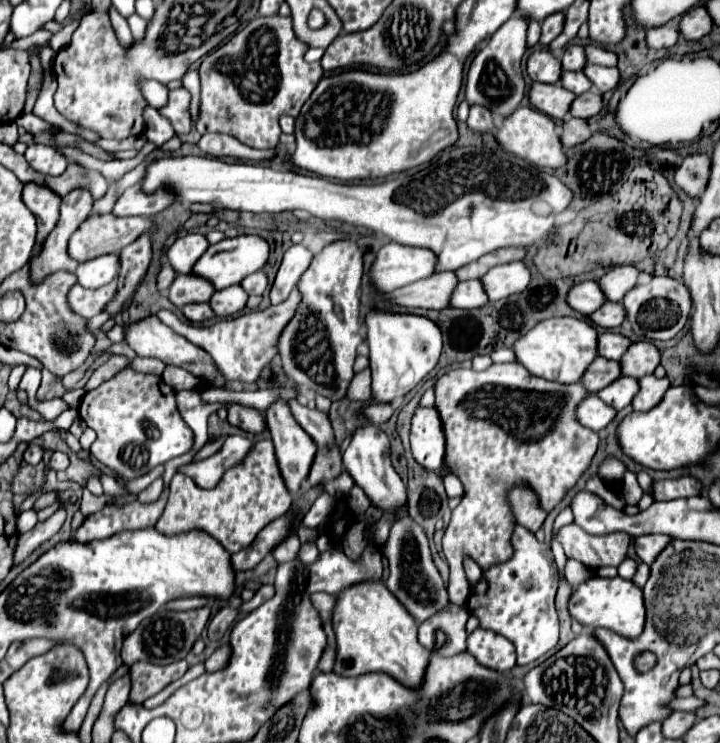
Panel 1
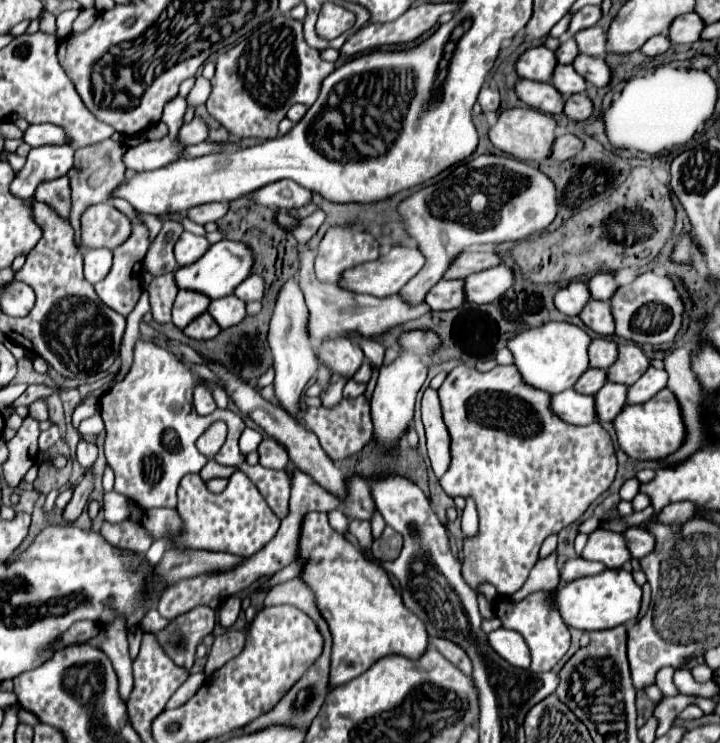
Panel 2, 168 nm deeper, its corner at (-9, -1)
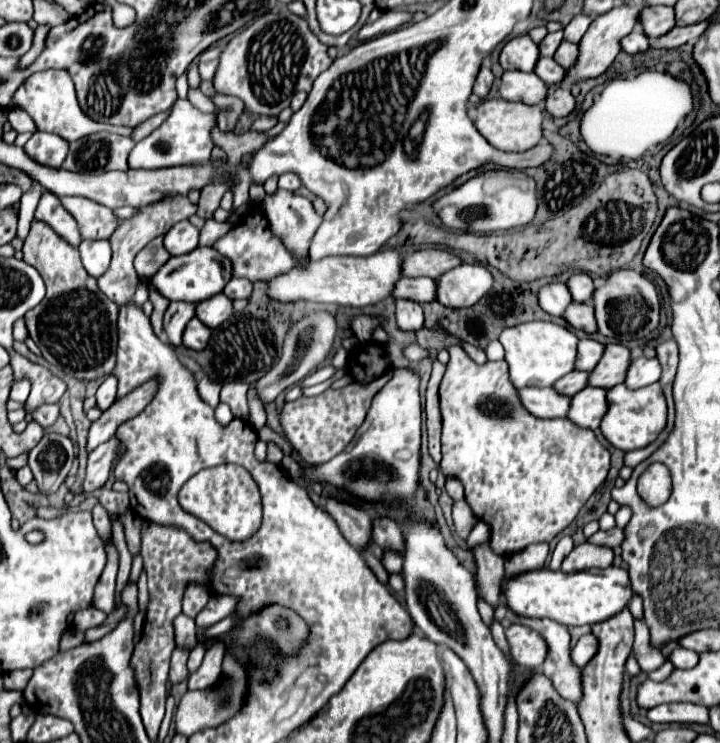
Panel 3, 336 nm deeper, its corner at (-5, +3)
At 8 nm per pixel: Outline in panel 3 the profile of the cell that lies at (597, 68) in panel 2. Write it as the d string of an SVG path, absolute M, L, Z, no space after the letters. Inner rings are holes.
M563 40L563 44L559 46L559 50L555 52L553 58L555 58L565 70L571 70L571 68L575 66L575 62L577 62L577 56L579 56L579 46Z

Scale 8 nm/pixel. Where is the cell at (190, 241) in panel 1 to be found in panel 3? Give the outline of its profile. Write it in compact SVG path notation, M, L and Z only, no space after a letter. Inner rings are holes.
M183 220L175 224L167 234L165 234L165 248L171 256L181 256L191 250L195 250L199 244L199 230L189 222Z

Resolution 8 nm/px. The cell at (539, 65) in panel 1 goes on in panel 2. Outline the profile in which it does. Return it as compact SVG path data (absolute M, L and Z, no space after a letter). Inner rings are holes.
M535 46L525 50L517 64L515 64L515 72L521 78L529 78L529 80L539 80L539 82L549 82L553 68L557 64L555 52L551 52L545 46Z

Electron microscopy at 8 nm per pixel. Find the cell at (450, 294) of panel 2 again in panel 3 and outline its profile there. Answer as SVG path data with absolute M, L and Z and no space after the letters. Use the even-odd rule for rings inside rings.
M401 276L399 284L395 286L393 298L399 296L407 296L409 300L415 302L433 302L437 298L437 282L435 280L427 280L427 278L407 278Z

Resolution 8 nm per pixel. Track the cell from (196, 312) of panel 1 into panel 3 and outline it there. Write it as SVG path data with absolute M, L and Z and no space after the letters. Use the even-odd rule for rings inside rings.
M193 318L185 332L183 332L183 344L187 348L193 348L193 350L199 350L199 348L205 348L207 346L207 340L211 336L211 330L199 320L199 318Z

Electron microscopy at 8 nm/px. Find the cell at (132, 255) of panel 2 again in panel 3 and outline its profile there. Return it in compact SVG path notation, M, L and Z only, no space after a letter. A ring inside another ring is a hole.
M175 196L175 198L167 198L161 200L159 204L149 204L139 208L139 216L133 216L129 220L121 220L119 228L113 232L113 236L109 238L111 248L113 248L113 258L111 258L111 266L109 270L97 278L99 282L99 290L105 292L107 298L111 298L115 304L119 306L127 306L133 300L133 294L137 290L139 284L139 276L133 268L133 260L137 256L137 252L147 246L153 238L165 234L173 224L177 224L179 220L185 220L189 216L193 216L197 212L197 206L193 206L185 196Z

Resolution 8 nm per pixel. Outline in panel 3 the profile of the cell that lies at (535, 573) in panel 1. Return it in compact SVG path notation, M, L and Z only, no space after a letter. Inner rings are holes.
M513 616L515 624L525 624L527 628L539 632L543 640L547 642L547 658L541 666L541 672L553 682L557 692L567 698L577 702L581 696L579 688L579 668L575 668L569 660L569 630L567 626L551 620L531 620L523 616Z

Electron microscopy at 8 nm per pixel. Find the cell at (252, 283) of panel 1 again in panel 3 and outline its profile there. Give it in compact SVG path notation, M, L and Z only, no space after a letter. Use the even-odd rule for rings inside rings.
M231 278L229 284L223 288L223 294L229 296L231 300L249 298L251 292L253 292L253 284L251 284L251 280L247 280L247 278Z

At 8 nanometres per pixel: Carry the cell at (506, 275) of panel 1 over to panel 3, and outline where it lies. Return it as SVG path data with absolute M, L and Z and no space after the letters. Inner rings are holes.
M461 264L445 272L437 284L437 302L447 308L467 308L491 290L493 276L483 264Z

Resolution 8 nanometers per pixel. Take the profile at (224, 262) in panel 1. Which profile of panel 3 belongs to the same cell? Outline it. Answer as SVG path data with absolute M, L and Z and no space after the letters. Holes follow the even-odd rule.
M197 246L193 252L169 258L157 274L151 278L153 288L157 288L169 300L185 300L185 302L201 302L215 294L219 294L225 284L233 276L233 264L220 255L213 246Z

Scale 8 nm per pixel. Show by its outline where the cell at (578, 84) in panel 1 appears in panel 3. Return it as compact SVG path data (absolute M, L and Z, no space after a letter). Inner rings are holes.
M539 58L539 64L535 66L535 74L547 84L547 86L559 86L565 76L567 70L563 66L559 66L553 58Z

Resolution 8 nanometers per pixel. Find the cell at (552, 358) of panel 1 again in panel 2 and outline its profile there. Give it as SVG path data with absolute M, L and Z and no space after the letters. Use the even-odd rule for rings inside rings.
M547 322L539 328L529 328L527 332L511 338L507 342L507 348L511 350L515 366L519 368L525 384L531 384L533 388L539 388L547 394L557 394L573 388L577 378L589 368L589 342L591 338L587 332L569 322Z

